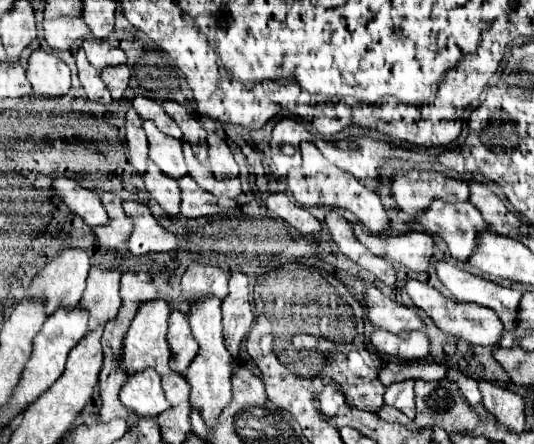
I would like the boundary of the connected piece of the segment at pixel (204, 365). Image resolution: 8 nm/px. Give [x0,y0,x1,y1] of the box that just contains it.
[188,297,232,427]

